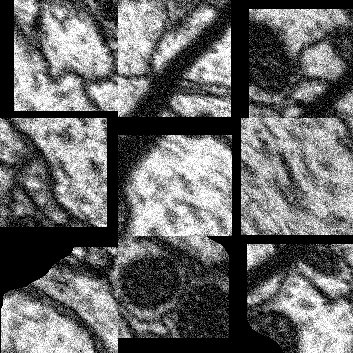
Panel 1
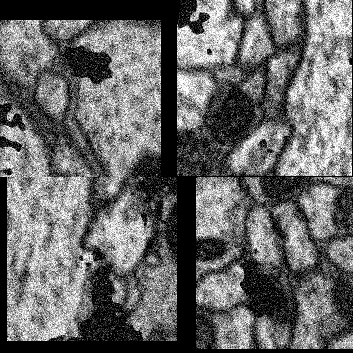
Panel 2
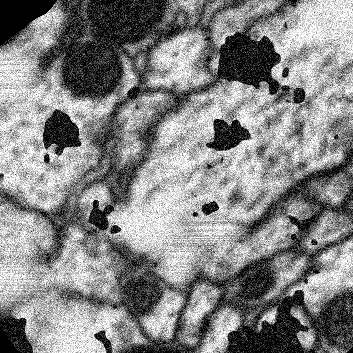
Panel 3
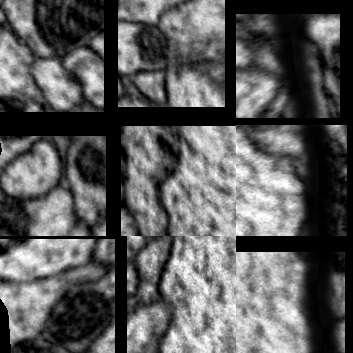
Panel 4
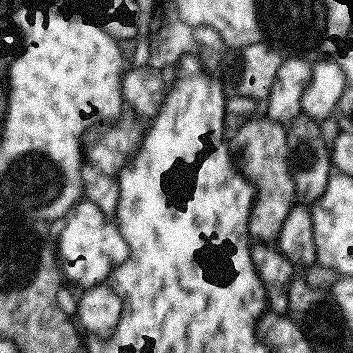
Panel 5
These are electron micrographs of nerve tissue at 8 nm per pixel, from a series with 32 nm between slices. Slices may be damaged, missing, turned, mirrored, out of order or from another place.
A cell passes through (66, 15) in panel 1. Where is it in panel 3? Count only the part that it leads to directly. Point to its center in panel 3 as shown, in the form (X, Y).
(177, 63)

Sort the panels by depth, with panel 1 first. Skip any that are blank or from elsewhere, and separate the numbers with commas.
1, 2, 3, 4, 5

